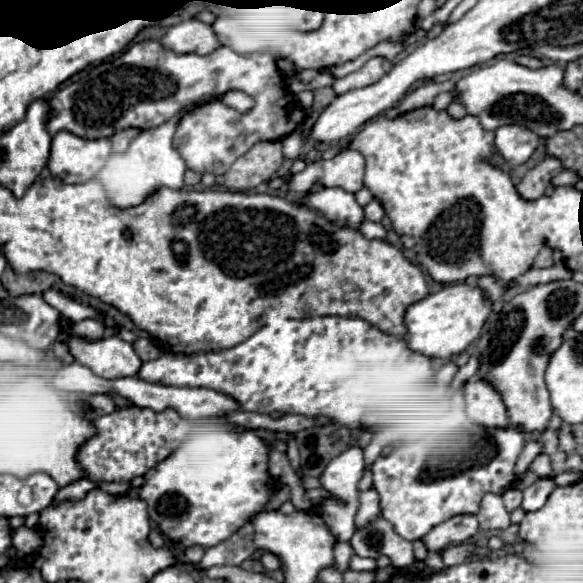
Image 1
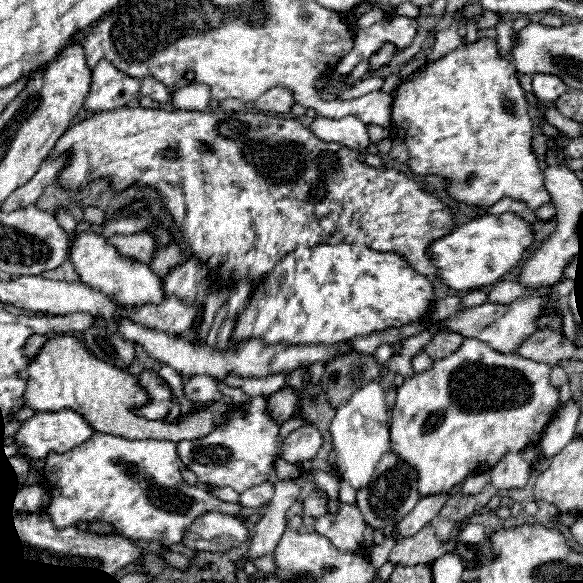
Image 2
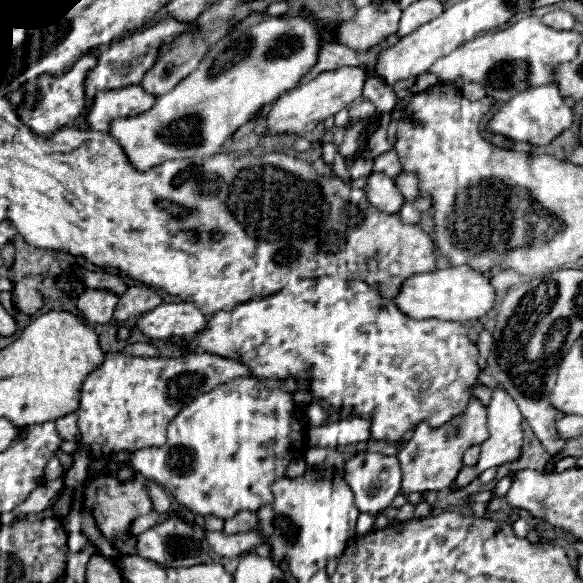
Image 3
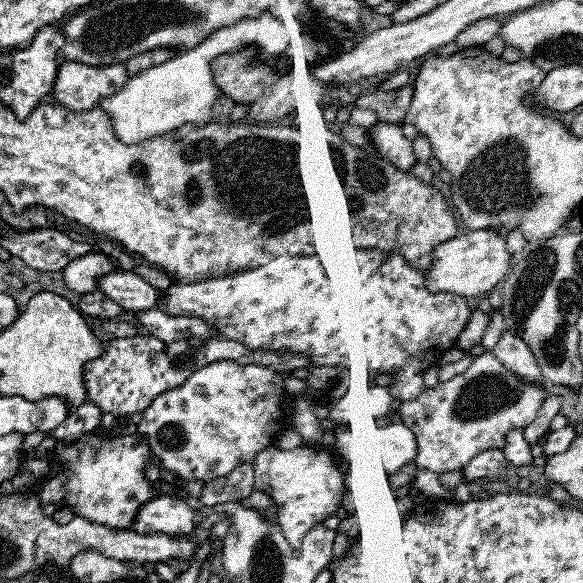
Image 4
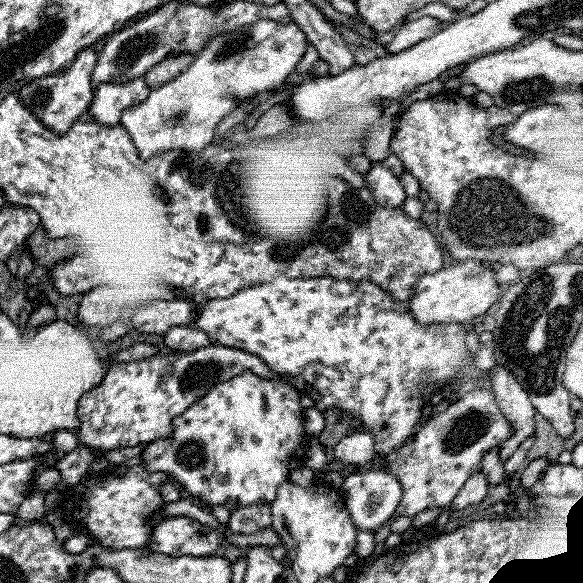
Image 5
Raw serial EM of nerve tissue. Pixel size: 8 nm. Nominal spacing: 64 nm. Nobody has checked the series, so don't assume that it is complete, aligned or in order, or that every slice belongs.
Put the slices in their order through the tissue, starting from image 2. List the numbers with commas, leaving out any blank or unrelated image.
2, 1, 4, 5, 3

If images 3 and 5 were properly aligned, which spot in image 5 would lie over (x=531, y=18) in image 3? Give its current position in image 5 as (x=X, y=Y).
(x=542, y=39)

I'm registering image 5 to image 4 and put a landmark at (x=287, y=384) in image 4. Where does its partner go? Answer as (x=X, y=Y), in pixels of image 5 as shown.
(x=303, y=413)

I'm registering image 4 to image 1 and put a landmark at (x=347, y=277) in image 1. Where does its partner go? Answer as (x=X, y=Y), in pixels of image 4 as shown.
(x=388, y=211)

